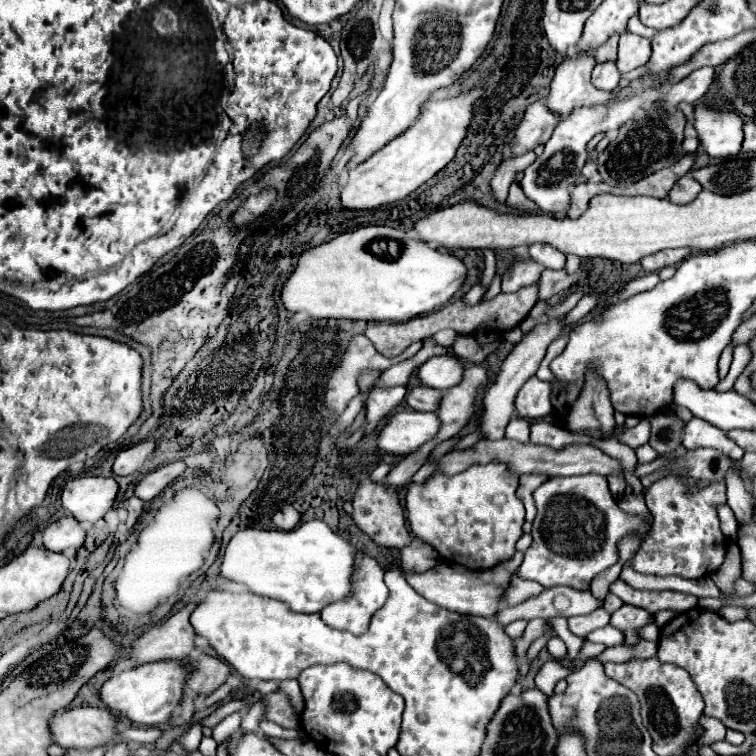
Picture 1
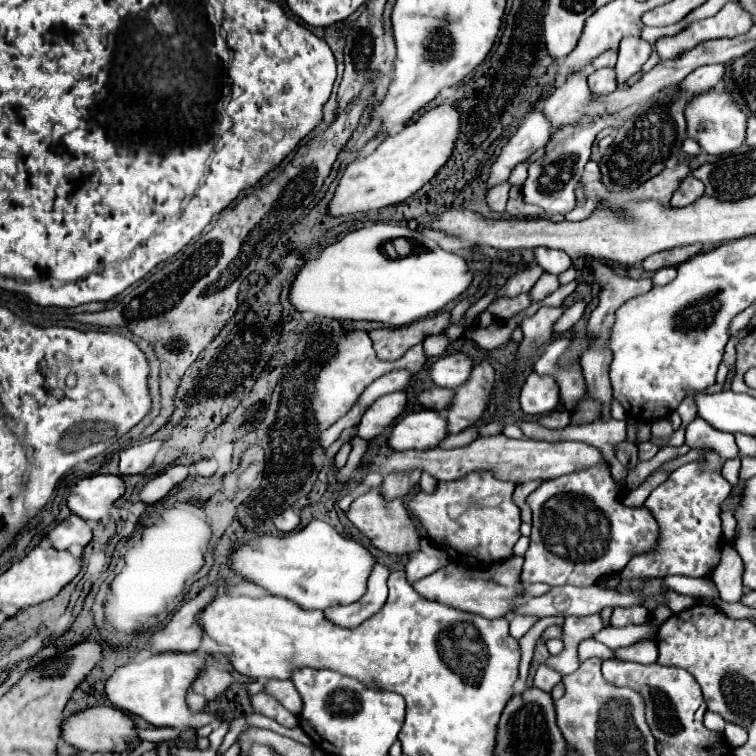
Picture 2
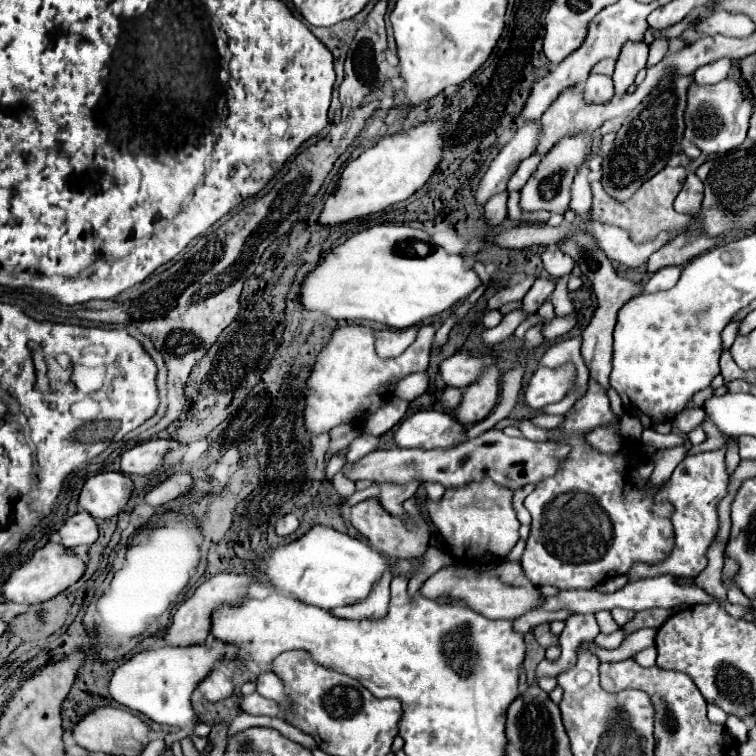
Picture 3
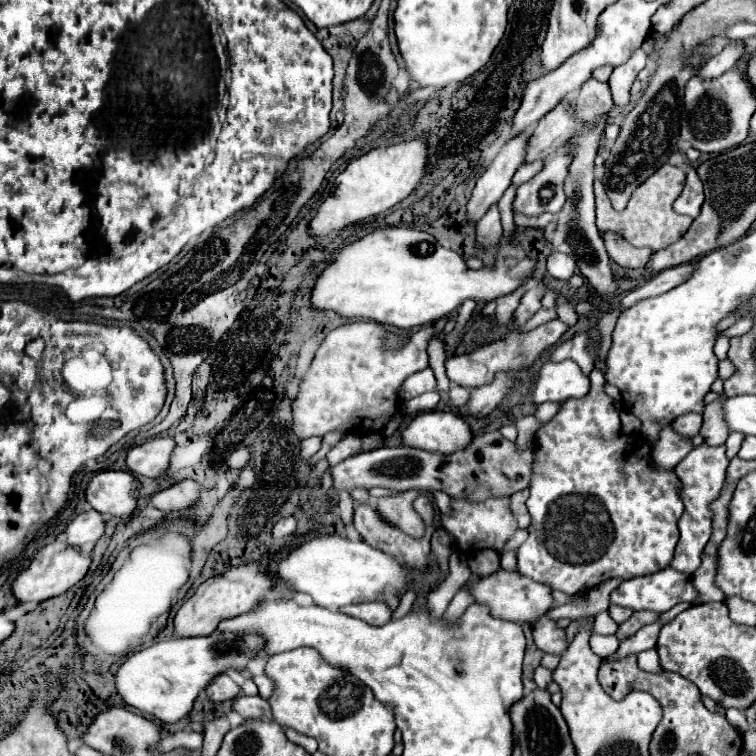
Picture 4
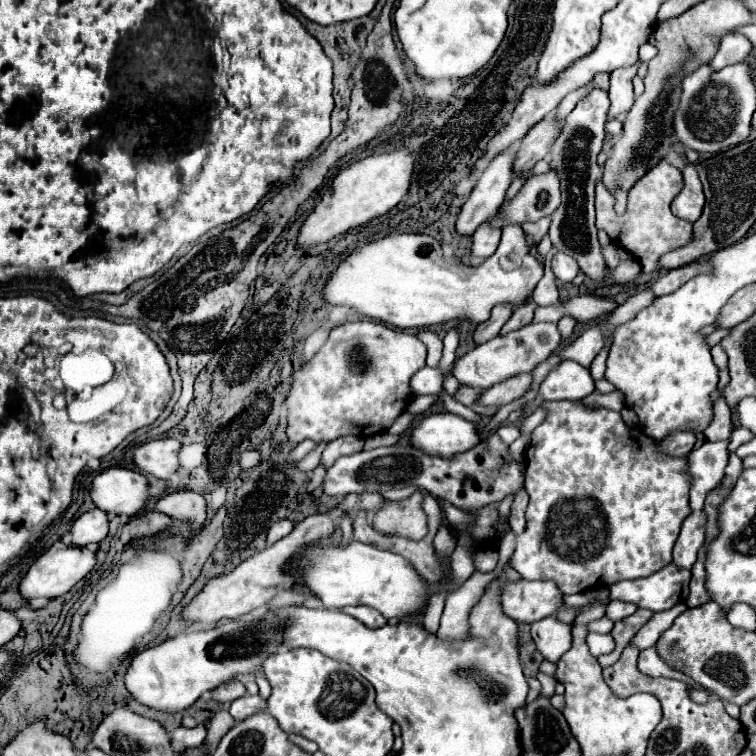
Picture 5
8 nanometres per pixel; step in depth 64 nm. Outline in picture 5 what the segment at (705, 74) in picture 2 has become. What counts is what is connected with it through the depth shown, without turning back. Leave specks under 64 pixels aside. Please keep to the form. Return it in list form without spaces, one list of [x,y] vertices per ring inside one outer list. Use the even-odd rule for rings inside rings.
[[[732,30],[728,34],[724,34],[720,38],[720,44],[718,44],[718,52],[712,60],[712,66],[716,70],[728,66],[728,64],[736,64],[736,62],[744,62],[746,56],[752,52],[752,42],[742,36],[740,32]]]

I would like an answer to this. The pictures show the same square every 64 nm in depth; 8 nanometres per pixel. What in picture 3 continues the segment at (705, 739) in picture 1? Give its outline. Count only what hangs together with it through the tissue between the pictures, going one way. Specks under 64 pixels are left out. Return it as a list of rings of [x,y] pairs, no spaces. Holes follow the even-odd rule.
[[[713,704],[707,705],[707,716],[710,722],[722,725],[725,725],[728,717],[727,714],[722,709]]]

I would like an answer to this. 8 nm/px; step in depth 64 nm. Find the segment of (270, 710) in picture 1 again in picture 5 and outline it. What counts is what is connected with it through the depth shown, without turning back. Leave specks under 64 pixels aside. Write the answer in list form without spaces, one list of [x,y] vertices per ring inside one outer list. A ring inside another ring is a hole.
[[[248,694],[234,700],[230,706],[230,714],[234,720],[244,720],[260,710],[266,710],[266,700],[262,700],[260,696],[248,696]]]

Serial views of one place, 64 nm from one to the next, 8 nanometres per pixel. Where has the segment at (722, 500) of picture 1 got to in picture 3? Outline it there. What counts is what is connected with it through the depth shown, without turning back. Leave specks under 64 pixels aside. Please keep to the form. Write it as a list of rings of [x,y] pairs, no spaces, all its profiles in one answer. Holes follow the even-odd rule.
[[[724,448],[712,450],[712,452],[698,452],[698,454],[686,456],[676,466],[676,470],[672,472],[672,478],[666,482],[664,490],[656,496],[656,500],[668,500],[676,508],[676,512],[672,514],[672,524],[676,532],[676,544],[672,548],[672,554],[664,562],[654,564],[654,566],[636,564],[628,574],[630,580],[660,576],[660,574],[676,574],[678,577],[695,578],[706,568],[706,550],[718,532],[716,504],[726,496],[726,488],[728,488],[724,452],[726,452]]]

